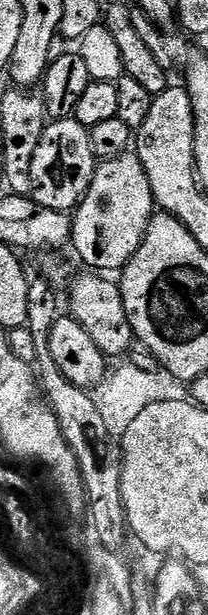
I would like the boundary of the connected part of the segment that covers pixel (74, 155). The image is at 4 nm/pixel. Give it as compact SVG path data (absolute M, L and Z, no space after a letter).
M75 117L49 121L28 169L32 185L30 196L42 204L42 208L75 211L94 180L97 165L89 127L76 121Z

